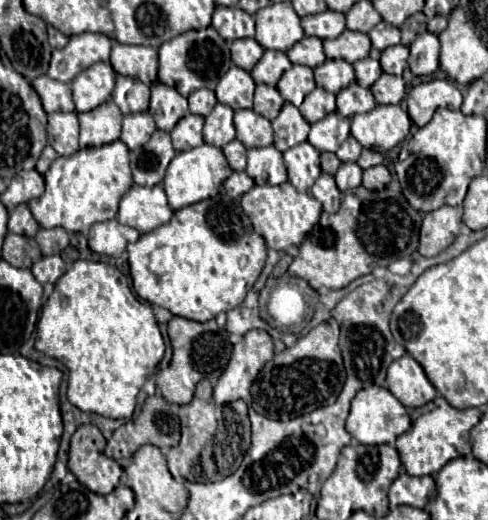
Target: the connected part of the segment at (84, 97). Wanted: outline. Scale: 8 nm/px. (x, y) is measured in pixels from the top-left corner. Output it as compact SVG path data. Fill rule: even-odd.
M96 62L72 80L76 112L88 112L104 104L114 90L116 72L106 62Z

